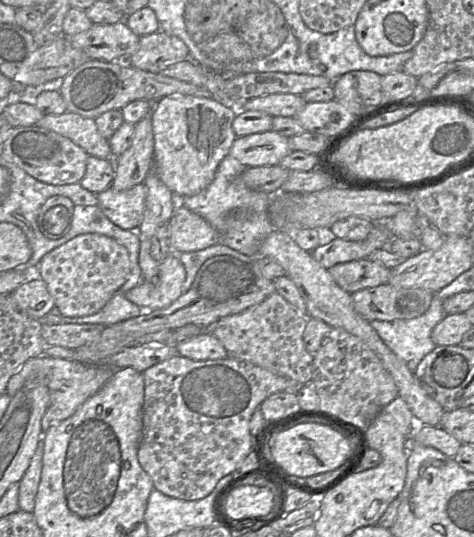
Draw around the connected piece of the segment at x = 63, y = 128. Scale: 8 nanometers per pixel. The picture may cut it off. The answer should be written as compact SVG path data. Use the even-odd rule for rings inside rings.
M72 112L44 115L35 125L59 133L92 157L112 159L109 141L98 132L95 119Z

